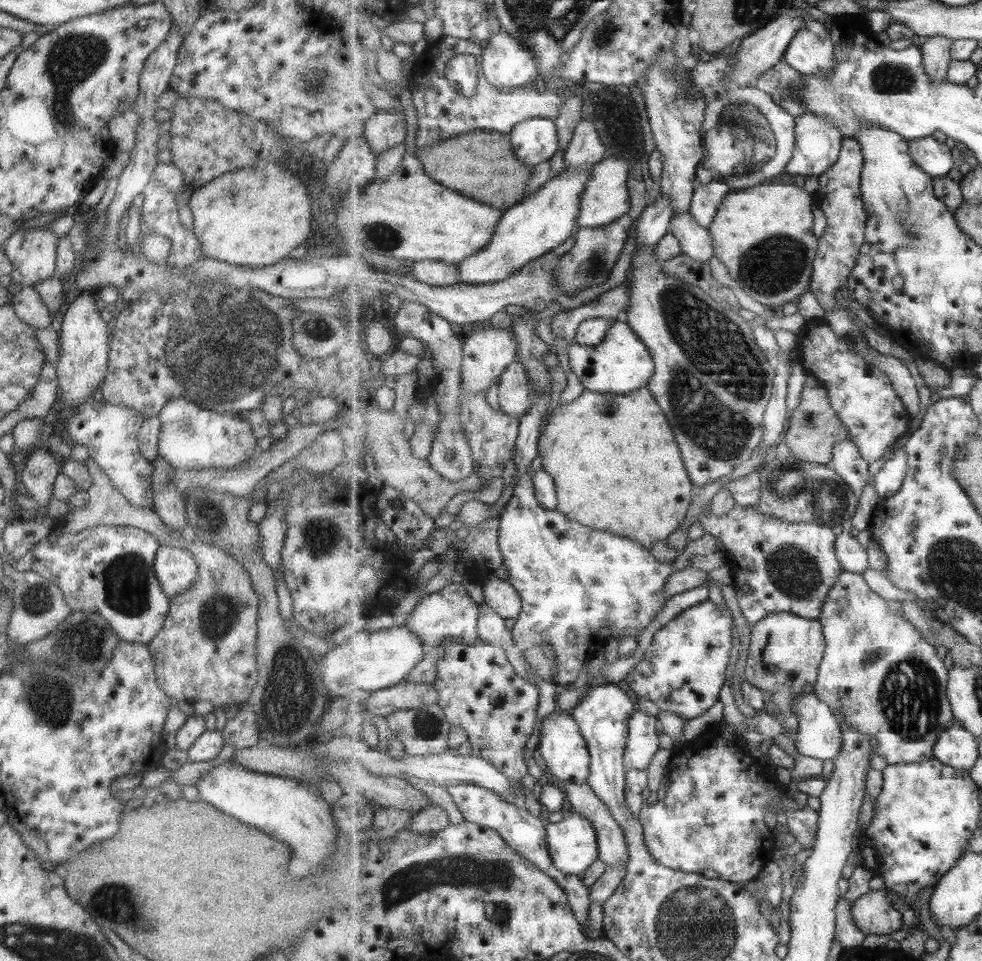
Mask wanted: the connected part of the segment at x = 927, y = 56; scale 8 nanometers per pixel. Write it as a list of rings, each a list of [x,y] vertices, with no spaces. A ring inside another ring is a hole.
[[[931,37],[922,48],[924,66],[929,80],[933,84],[948,80],[948,72],[952,61],[952,47],[954,40],[949,38]]]

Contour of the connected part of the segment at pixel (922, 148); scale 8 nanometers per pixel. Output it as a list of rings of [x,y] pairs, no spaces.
[[[932,137],[909,141],[909,155],[933,177],[948,176],[956,166],[951,156],[951,143],[941,144]]]

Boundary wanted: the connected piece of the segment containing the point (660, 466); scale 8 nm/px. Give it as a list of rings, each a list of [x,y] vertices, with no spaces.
[[[648,386],[625,395],[601,393],[584,389],[574,401],[565,403],[560,407],[558,406],[552,411],[547,420],[546,427],[542,430],[538,449],[542,460],[542,468],[553,475],[555,479],[558,495],[558,511],[568,515],[569,519],[584,524],[584,526],[593,526],[593,528],[599,528],[599,530],[609,530],[613,534],[625,534],[625,538],[635,539],[641,543],[641,546],[651,551],[657,541],[667,540],[679,529],[679,526],[683,524],[683,520],[687,518],[687,510],[689,510],[689,506],[693,502],[696,489],[693,482],[691,482],[692,478],[689,478],[689,474],[687,474],[685,464],[683,464],[681,450],[679,450],[679,444],[677,444],[675,434],[671,430],[671,424],[667,422],[663,410],[655,402],[655,398],[653,398],[653,394],[651,394]]]

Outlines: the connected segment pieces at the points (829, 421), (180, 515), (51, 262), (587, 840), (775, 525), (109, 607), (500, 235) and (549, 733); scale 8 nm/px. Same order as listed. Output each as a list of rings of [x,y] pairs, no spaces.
[[[810,375],[807,379],[801,402],[795,410],[792,410],[790,416],[790,423],[785,436],[785,443],[790,454],[805,462],[831,465],[833,447],[836,442],[850,439],[848,436],[848,428],[833,408],[832,399],[825,383],[816,376]]]
[[[159,455],[151,463],[152,510],[169,529],[183,530],[187,528],[184,502],[181,494],[171,484],[170,472],[172,472],[172,466]]]
[[[47,226],[23,229],[19,228],[11,233],[11,235],[1,245],[9,262],[15,270],[18,270],[26,285],[37,284],[44,278],[54,275],[56,261],[56,243],[58,237],[51,232]]]
[[[572,808],[568,809],[569,813],[563,822],[548,823],[546,825],[549,852],[553,864],[561,872],[583,876],[584,872],[599,859],[597,833],[588,818],[583,818]]]
[[[710,501],[697,522],[705,534],[713,535],[721,543],[721,552],[727,555],[727,566],[733,572],[733,586],[744,617],[751,626],[770,614],[791,612],[802,618],[818,620],[825,601],[840,576],[845,572],[835,554],[835,532],[820,523],[791,523],[777,517],[765,516],[757,508],[736,506],[731,513],[717,517],[711,511]]]
[[[93,526],[75,534],[59,534],[37,540],[31,553],[31,571],[57,586],[72,611],[98,613],[121,641],[147,644],[161,630],[169,608],[169,597],[161,592],[153,571],[159,546],[151,534],[131,526]]]
[[[592,168],[564,169],[559,176],[546,181],[539,192],[506,209],[490,243],[458,264],[460,282],[477,285],[507,280],[532,260],[543,257],[543,254],[563,244],[569,236],[575,236],[580,200],[591,171]]]
[[[557,710],[542,720],[539,736],[539,752],[546,761],[549,773],[567,783],[587,783],[591,774],[591,755],[588,742],[581,732],[580,724],[569,714]]]

